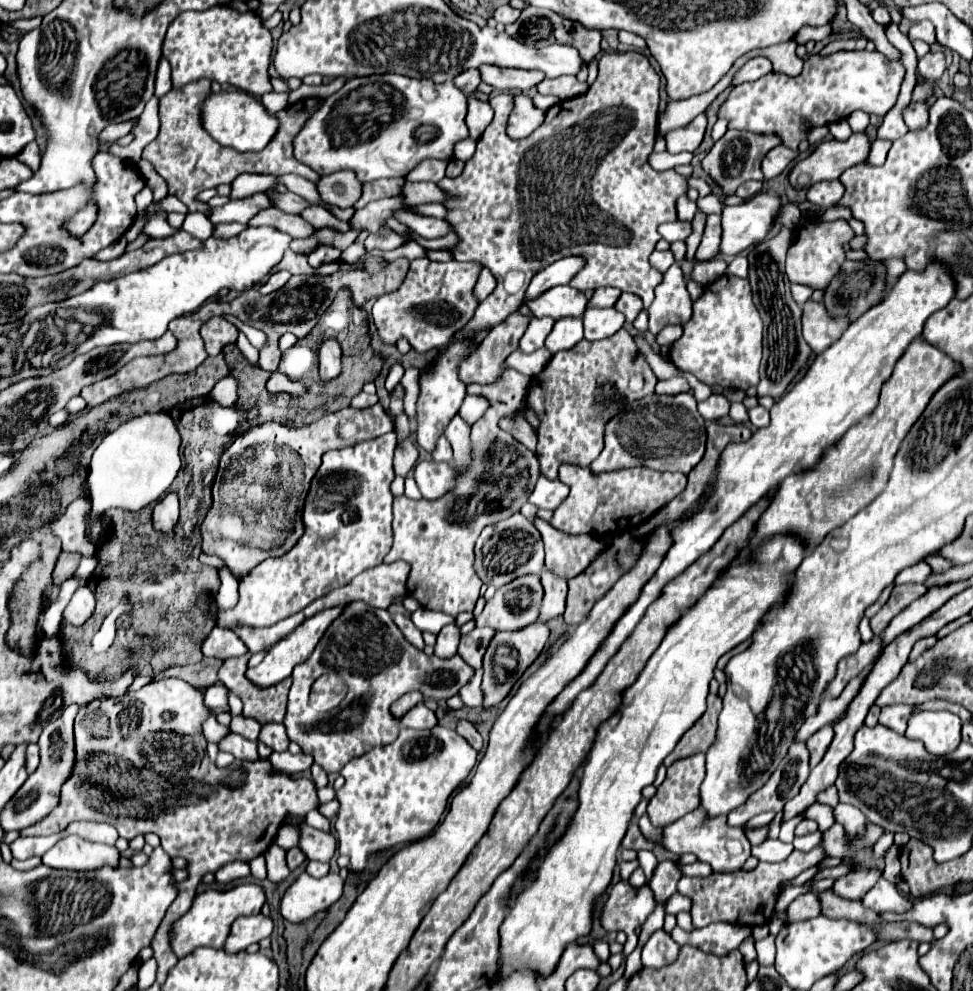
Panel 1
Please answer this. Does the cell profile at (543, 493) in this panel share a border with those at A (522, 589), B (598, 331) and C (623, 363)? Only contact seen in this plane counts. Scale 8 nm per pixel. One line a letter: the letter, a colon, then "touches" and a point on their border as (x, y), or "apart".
A: apart
B: apart
C: touches (548, 478)

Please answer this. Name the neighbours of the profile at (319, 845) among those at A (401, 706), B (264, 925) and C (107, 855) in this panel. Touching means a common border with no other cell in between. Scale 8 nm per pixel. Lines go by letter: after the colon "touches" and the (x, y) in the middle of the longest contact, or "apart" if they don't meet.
A: apart
B: apart
C: apart

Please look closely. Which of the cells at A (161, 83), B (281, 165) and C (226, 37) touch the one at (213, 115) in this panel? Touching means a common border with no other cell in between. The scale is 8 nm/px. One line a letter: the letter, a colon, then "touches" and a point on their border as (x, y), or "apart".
A: apart
B: touches (230, 146)
C: touches (247, 92)

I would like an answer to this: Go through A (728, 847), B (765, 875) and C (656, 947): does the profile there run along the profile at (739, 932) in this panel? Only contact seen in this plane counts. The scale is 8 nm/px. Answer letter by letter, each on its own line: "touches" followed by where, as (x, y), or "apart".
A: apart
B: touches (724, 921)
C: touches (674, 940)

